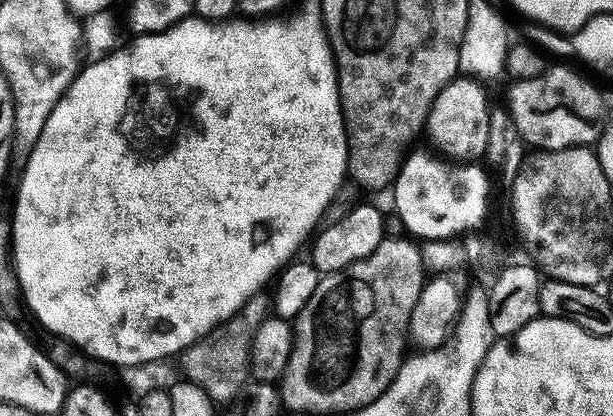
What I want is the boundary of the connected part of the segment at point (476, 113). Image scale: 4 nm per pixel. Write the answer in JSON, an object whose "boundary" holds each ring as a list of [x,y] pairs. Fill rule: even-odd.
{"boundary":[[[456,75],[444,87],[427,116],[425,133],[451,159],[479,159],[486,154],[489,143],[489,117],[491,105],[484,87],[472,76]]]}

